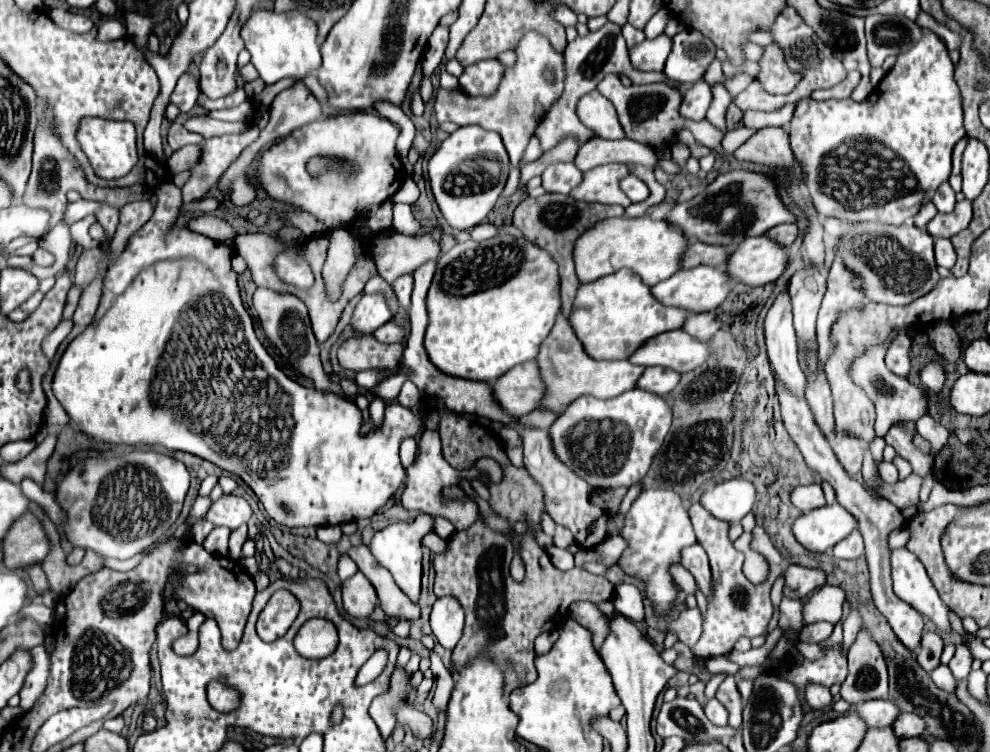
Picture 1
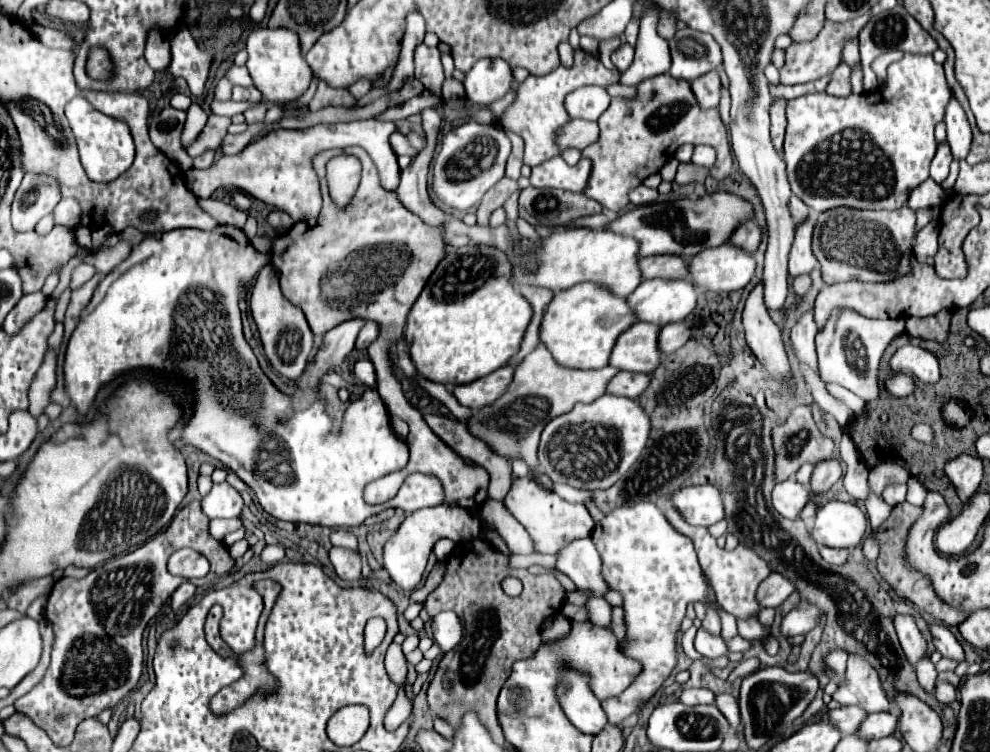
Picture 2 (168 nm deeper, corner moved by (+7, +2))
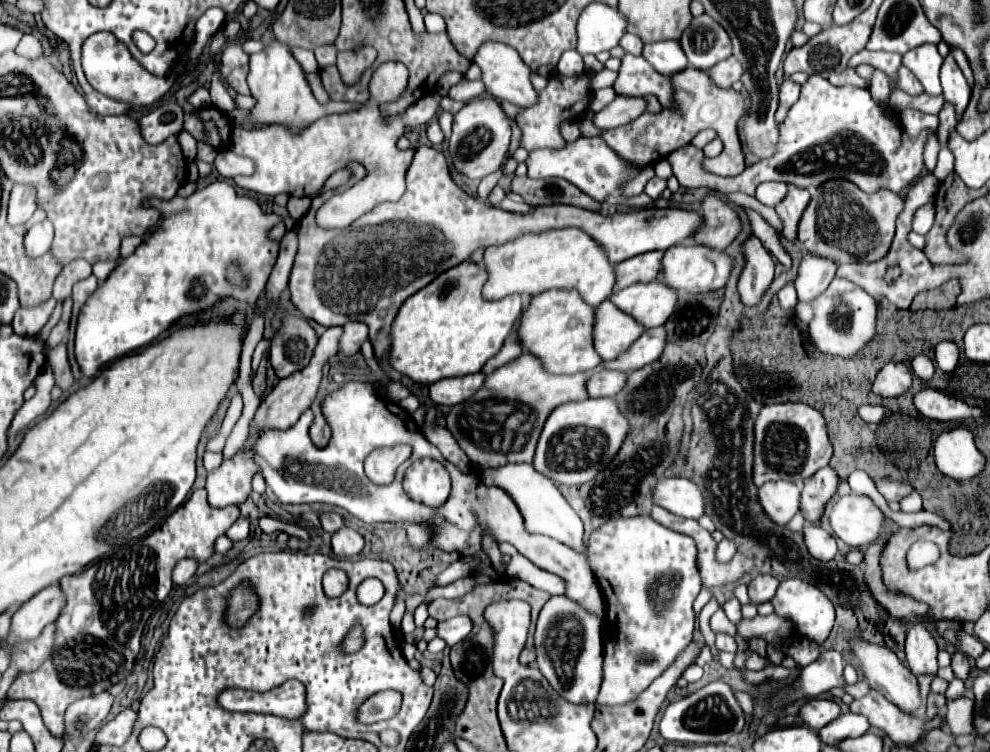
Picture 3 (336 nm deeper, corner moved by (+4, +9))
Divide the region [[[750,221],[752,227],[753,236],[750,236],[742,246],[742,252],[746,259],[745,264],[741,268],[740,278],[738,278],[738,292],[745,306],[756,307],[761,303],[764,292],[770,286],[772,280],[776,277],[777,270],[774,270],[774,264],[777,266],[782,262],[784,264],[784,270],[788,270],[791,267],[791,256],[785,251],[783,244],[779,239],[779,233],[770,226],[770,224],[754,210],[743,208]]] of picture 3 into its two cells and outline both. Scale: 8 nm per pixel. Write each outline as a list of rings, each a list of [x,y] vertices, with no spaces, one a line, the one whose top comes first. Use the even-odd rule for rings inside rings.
[[[743,208],[750,221],[752,232],[756,238],[760,239],[764,248],[767,248],[771,255],[775,258],[776,262],[784,264],[784,270],[788,270],[791,267],[791,256],[785,251],[783,244],[779,239],[779,233],[770,226],[770,224],[754,210]]]
[[[754,235],[741,246],[746,262],[741,268],[737,289],[745,306],[756,307],[776,277],[777,270],[774,270],[774,264],[777,266],[777,262]]]

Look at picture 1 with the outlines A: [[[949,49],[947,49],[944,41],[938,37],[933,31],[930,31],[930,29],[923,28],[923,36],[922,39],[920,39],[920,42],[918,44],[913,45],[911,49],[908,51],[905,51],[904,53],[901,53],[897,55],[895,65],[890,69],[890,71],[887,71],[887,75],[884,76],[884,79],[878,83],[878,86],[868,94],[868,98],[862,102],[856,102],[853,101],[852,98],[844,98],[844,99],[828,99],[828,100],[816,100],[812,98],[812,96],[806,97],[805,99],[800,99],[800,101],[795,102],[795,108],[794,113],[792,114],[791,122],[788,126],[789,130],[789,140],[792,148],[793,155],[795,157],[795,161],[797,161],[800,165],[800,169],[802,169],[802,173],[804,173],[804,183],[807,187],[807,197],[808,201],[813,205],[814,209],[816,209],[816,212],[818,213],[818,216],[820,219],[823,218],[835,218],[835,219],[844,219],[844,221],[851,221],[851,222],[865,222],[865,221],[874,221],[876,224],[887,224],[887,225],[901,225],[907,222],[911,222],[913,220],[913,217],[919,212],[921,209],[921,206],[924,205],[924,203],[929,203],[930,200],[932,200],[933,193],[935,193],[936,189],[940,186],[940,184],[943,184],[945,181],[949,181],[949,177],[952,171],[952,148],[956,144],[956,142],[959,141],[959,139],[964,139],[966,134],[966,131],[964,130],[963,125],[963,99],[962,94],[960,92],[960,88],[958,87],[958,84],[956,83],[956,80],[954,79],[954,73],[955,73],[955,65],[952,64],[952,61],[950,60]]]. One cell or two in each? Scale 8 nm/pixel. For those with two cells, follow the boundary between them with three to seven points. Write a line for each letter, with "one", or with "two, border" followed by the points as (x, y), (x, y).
A: one

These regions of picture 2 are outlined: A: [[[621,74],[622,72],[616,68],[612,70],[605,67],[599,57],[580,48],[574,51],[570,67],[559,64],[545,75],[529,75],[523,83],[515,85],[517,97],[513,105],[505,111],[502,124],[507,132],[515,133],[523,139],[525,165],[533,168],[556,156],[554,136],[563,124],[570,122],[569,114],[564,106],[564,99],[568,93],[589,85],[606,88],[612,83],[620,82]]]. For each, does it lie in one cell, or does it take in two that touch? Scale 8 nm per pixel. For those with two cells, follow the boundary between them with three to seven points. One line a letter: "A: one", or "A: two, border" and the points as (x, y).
A: one

